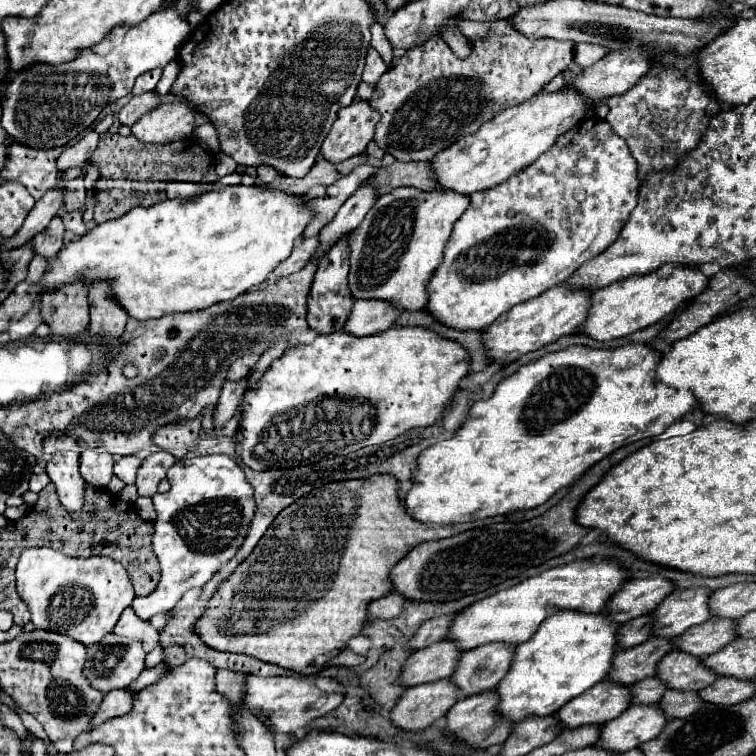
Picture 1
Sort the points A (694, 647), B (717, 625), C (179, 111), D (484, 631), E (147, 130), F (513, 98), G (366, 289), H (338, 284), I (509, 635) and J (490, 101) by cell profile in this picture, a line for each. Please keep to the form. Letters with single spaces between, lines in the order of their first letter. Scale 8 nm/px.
A B
C E
D I
F J
G
H

